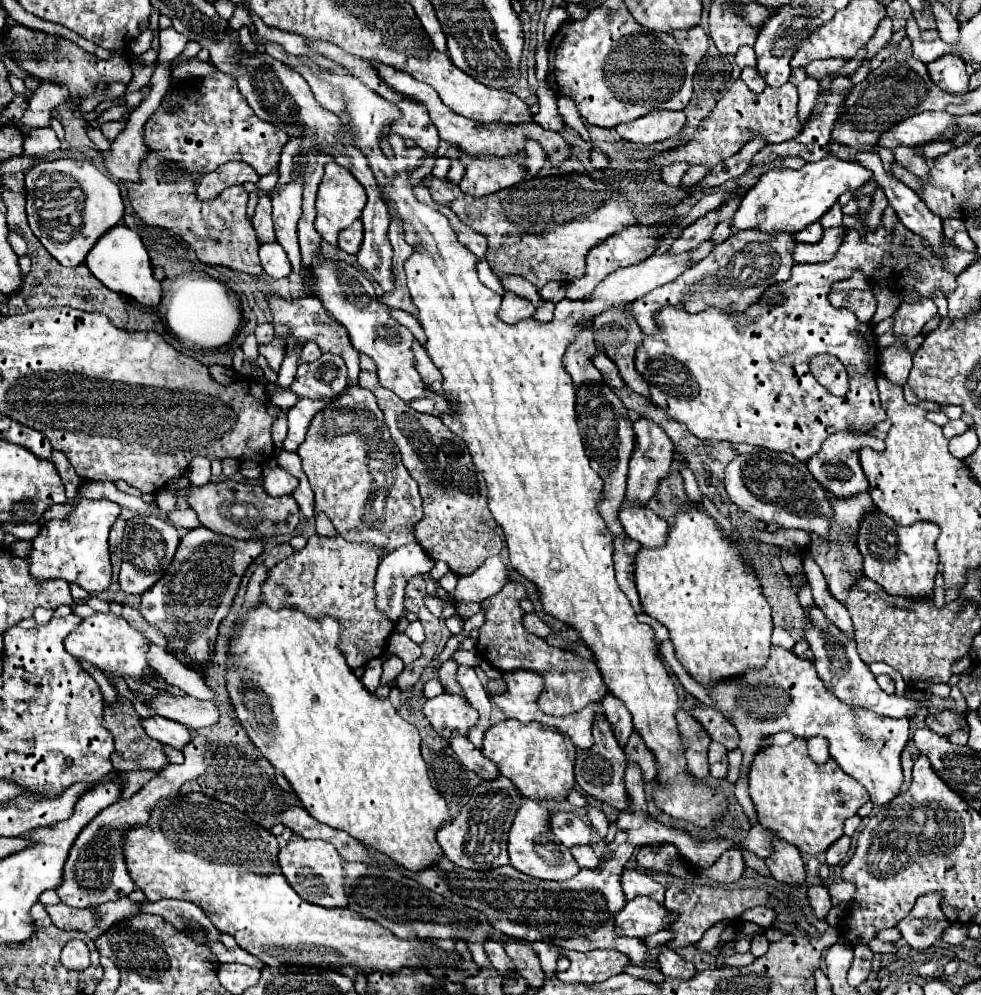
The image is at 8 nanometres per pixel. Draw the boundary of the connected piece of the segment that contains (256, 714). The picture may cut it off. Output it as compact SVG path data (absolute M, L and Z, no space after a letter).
M258 604L254 610L250 610L246 614L246 620L232 632L230 638L230 652L228 652L228 670L226 670L226 680L228 680L228 692L230 692L230 700L232 706L236 710L236 716L240 720L240 724L244 726L250 742L254 742L254 746L262 752L262 756L276 768L276 772L280 772L292 786L292 790L296 792L300 804L308 810L310 816L314 816L318 822L344 830L348 832L352 838L358 838L358 842L362 842L364 846L384 854L386 858L390 858L390 862L410 870L410 872L420 872L430 868L432 864L436 864L444 852L436 842L436 832L438 828L450 820L450 812L448 806L444 802L444 798L440 798L440 794L436 792L436 788L432 788L432 782L428 778L428 768L426 762L420 754L420 734L418 728L408 724L404 718L398 716L398 712L392 708L390 700L382 700L374 694L370 694L360 678L354 676L354 672L346 666L346 660L338 648L340 644L340 634L338 634L338 622L332 618L322 618L322 620L310 620L306 614L302 614L296 608L282 608L282 610L272 610L266 604Z

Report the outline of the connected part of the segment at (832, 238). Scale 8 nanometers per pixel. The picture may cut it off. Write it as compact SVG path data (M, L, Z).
M844 226L824 230L824 236L818 244L796 244L794 246L794 264L816 264L830 260L844 238Z

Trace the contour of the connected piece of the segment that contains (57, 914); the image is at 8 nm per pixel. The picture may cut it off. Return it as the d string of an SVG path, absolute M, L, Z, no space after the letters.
M122 898L116 902L106 902L96 908L70 908L66 904L56 904L56 906L46 906L48 916L52 922L62 928L62 930L80 930L86 932L92 940L96 940L106 928L112 924L130 918L140 912L138 904L134 904L130 898Z

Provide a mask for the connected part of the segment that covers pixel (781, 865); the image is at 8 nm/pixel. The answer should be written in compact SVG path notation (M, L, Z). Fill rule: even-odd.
M778 840L774 842L774 854L770 858L766 858L766 866L770 868L772 876L786 886L804 886L806 880L806 870L804 870L804 862L800 858L800 852Z

